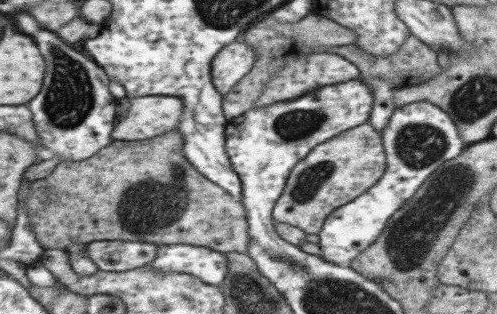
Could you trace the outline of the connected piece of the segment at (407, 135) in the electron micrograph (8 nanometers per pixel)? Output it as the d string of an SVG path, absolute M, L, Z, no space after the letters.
M419 101L395 107L394 114L390 118L390 126L383 130L381 135L382 143L386 149L388 164L386 172L378 180L378 183L363 192L362 196L351 200L350 203L342 205L335 211L331 211L326 222L323 223L322 230L317 233L321 256L333 264L349 266L359 254L370 248L383 234L392 216L419 191L430 175L446 161L461 155L467 147L453 118L431 101Z

